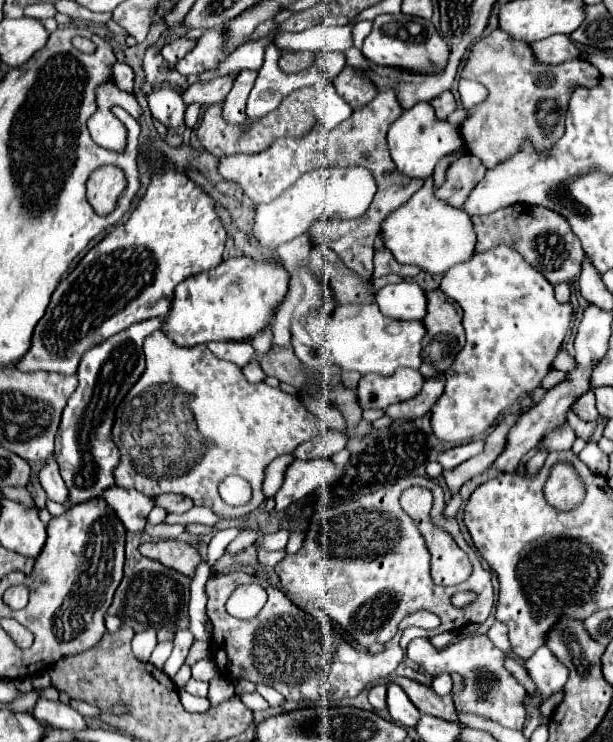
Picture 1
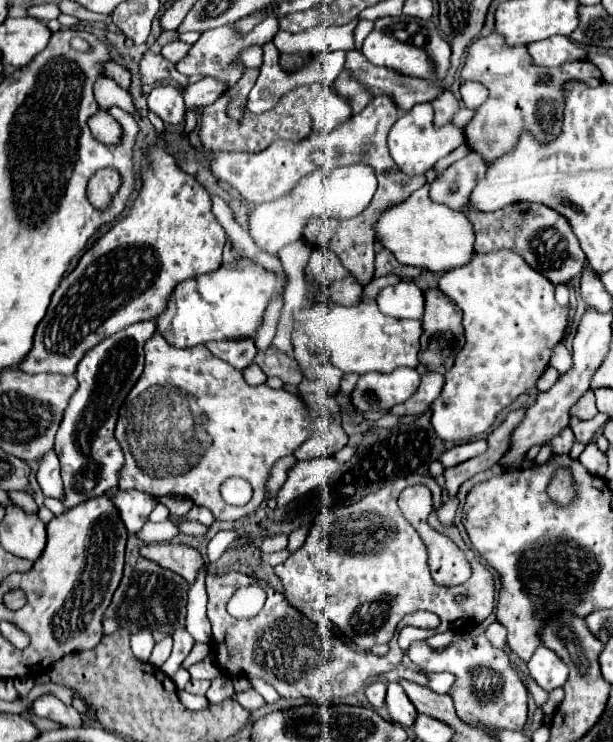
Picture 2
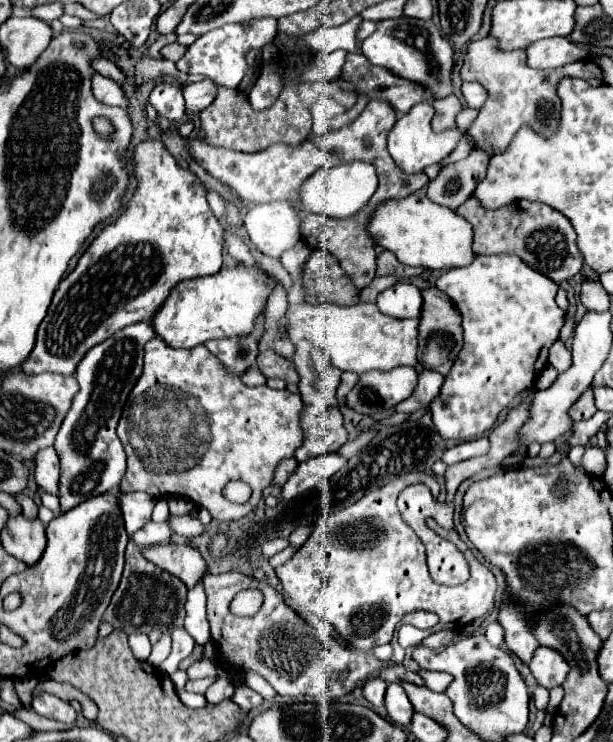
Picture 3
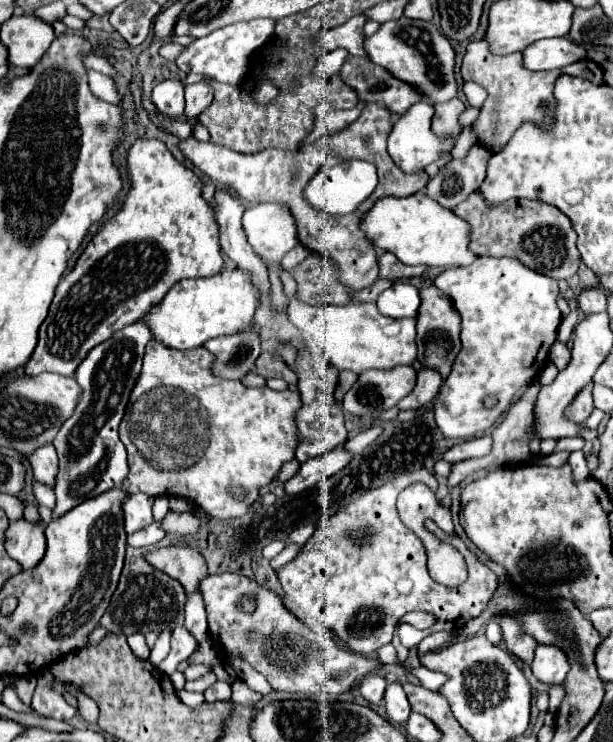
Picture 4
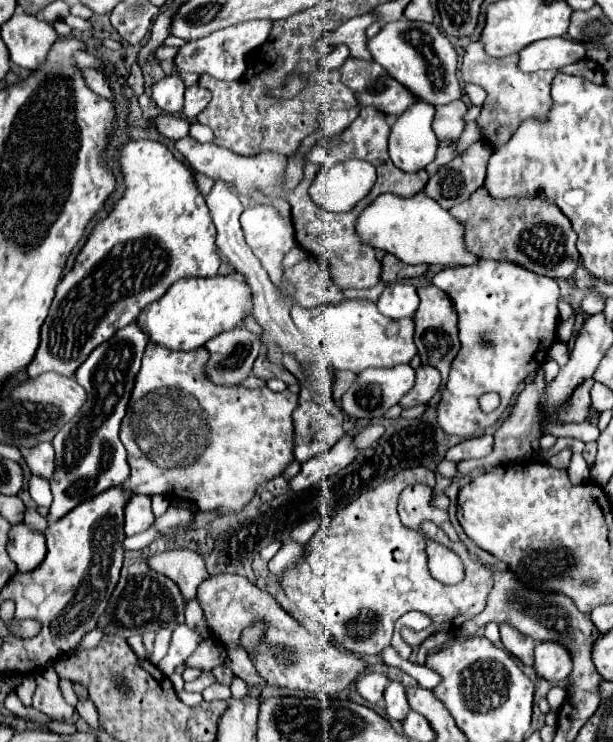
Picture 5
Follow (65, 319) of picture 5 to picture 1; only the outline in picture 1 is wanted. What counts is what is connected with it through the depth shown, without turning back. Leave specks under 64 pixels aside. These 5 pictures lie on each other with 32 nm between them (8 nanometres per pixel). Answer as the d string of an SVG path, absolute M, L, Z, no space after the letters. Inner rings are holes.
M164 162L162 172L158 168L152 170L150 186L128 222L110 232L80 260L74 272L70 272L70 276L58 284L46 314L34 328L30 350L16 362L16 368L22 372L46 370L58 374L76 374L80 358L96 344L108 340L110 336L126 330L136 322L166 316L172 308L174 288L198 272L216 268L216 264L222 262L224 244L226 230L214 212L214 200L202 192L186 174L176 172Z

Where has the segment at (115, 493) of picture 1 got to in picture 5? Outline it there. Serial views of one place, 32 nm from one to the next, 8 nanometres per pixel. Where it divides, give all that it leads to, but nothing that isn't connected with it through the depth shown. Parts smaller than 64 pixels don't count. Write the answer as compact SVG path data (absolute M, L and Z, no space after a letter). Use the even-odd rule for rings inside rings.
M132 494L130 500L126 502L124 508L124 518L126 518L126 536L138 534L154 524L154 514L150 508L150 496L144 494Z

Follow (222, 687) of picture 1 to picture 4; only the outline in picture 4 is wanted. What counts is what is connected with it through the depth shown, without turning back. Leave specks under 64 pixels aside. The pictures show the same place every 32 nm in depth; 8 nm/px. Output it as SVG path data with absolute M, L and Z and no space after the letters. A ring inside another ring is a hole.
M216 682L216 684L212 684L206 692L204 692L204 696L206 696L206 702L218 702L218 700L230 700L230 696L232 696L232 686L228 684L228 682Z

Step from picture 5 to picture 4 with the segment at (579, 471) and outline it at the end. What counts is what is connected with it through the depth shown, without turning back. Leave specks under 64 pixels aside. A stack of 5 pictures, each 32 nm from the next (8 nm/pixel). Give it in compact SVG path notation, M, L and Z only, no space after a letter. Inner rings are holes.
M582 450L570 452L568 462L572 464L572 470L574 470L576 480L584 480L584 476L590 476L590 472L588 472L588 468L586 468L586 462L584 462L584 452L582 452Z

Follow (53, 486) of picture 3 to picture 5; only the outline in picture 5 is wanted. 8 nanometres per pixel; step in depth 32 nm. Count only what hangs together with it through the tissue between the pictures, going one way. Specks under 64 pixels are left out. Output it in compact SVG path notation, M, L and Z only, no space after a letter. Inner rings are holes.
M38 444L32 452L22 452L26 464L30 466L32 474L50 480L54 474L54 448L50 444Z

